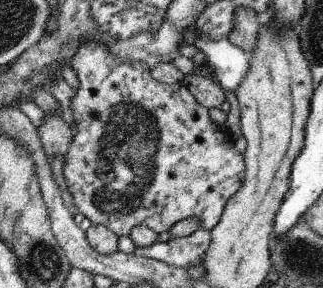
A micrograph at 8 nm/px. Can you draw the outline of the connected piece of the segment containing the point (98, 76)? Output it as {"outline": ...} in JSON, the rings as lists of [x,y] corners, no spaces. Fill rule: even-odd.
{"outline":[[[95,34],[89,42],[87,40],[81,42],[77,54],[71,60],[71,67],[79,79],[78,90],[70,104],[76,129],[69,150],[64,156],[63,172],[67,188],[73,196],[74,204],[79,212],[89,218],[92,224],[106,226],[118,238],[130,236],[131,230],[135,226],[147,226],[159,235],[162,232],[169,231],[174,224],[186,218],[197,218],[201,222],[201,228],[204,228],[205,231],[215,228],[227,201],[237,194],[237,190],[241,188],[241,184],[245,180],[245,161],[244,153],[238,153],[235,149],[231,134],[227,134],[225,130],[221,132],[221,125],[211,120],[208,108],[199,104],[182,82],[172,84],[159,82],[153,79],[151,71],[147,70],[141,62],[129,64],[129,62],[123,62],[123,60],[117,60],[117,57],[113,58],[113,54],[109,52],[107,39],[98,34]]]}

